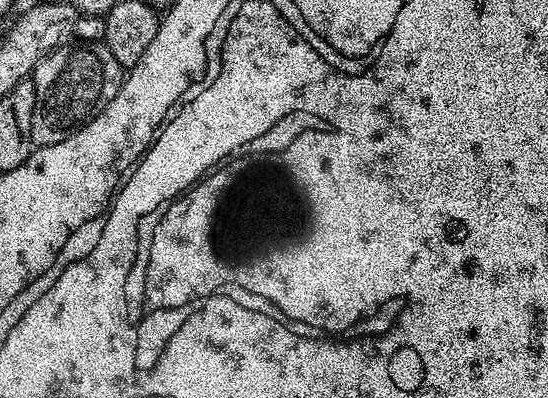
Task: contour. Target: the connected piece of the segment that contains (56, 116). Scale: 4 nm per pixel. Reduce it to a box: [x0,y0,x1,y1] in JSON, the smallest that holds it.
[30,41,126,146]

